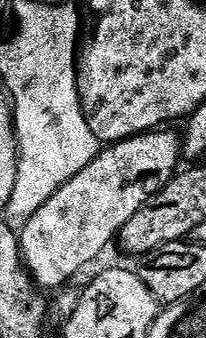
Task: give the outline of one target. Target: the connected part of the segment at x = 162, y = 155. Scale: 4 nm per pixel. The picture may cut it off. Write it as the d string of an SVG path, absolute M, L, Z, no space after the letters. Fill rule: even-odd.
M153 130L141 132L139 136L131 136L128 140L120 140L117 144L107 145L100 155L82 170L82 174L74 174L30 222L19 233L20 254L24 258L24 263L32 279L36 281L41 289L48 288L63 289L71 276L76 276L87 264L92 264L108 248L108 243L115 241L119 237L122 226L138 214L147 204L152 203L163 188L170 183L182 164L182 140L179 135L168 130Z

